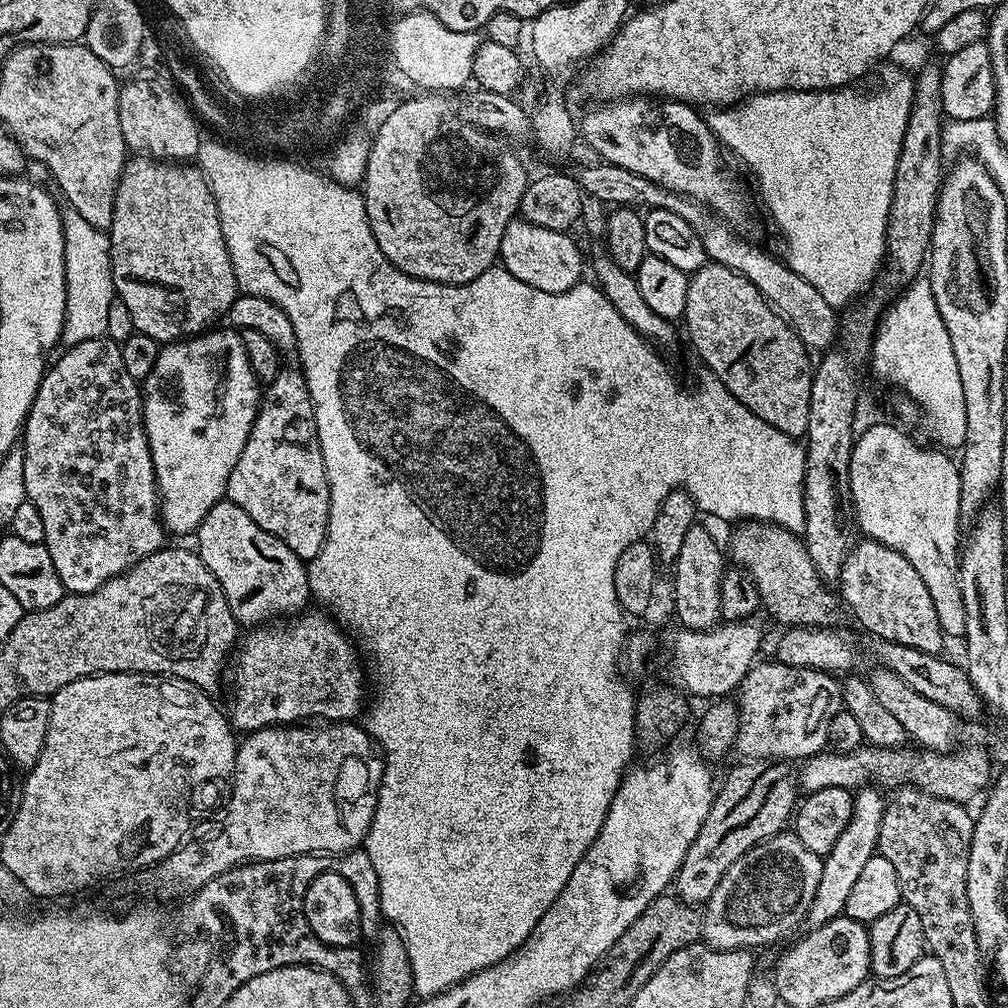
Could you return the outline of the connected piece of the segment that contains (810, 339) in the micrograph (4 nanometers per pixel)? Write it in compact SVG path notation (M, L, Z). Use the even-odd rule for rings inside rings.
M595 162L588 164L581 172L578 172L580 189L584 191L585 197L597 200L600 204L607 206L619 206L622 208L634 208L637 210L651 210L661 208L670 210L670 214L678 214L694 234L698 234L698 242L702 242L705 257L713 264L721 264L738 274L742 274L754 286L758 286L760 293L765 296L769 304L780 313L787 324L798 334L798 338L804 347L809 350L828 350L837 343L838 340L838 312L794 270L790 270L783 259L770 256L763 252L756 245L751 244L744 236L739 236L735 232L733 225L725 220L723 216L707 208L705 204L700 204L696 200L690 199L677 192L666 190L658 186L658 182L650 182L642 174L634 174L634 170L626 170L622 166Z

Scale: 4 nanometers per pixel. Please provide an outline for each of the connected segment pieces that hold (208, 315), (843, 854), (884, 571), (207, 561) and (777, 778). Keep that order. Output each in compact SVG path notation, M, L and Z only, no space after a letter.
M129 159L118 182L114 222L107 235L115 299L126 302L137 333L149 335L161 345L166 345L207 332L227 317L238 295L234 266L222 238L220 215L212 197L212 188L199 167L188 162Z
M865 786L853 795L850 822L838 836L838 842L834 842L827 856L823 857L824 865L822 878L818 882L818 894L808 911L807 923L812 928L822 926L828 920L833 920L843 913L846 898L850 898L850 890L854 890L854 882L858 882L866 862L870 862L870 858L877 855L885 803L885 793L876 786Z
M864 538L861 541L849 551L838 581L841 599L860 622L859 627L877 639L939 655L944 650L946 637L922 576L896 550L876 540Z
M219 500L212 507L210 514L202 518L194 539L202 562L210 574L218 578L230 610L241 625L259 626L277 618L291 618L309 607L305 561L300 560L286 542L262 530L262 526L232 500Z
M750 760L740 762L737 768L730 769L728 781L721 788L719 785L710 814L706 818L698 838L694 838L680 871L676 873L674 888L680 899L685 900L688 904L703 905L710 898L710 894L714 894L714 886L718 886L718 882L722 882L722 874L726 870L730 870L730 866L734 866L734 862L738 862L738 858L742 858L742 854L746 854L746 850L758 846L772 836L781 835L787 829L784 828L787 824L789 827L798 807L796 792L798 793L798 772L789 761Z

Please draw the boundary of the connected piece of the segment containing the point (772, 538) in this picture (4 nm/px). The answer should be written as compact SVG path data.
M750 520L739 525L732 536L732 556L737 565L751 576L760 591L763 605L772 611L780 626L818 628L833 623L836 616L838 596L818 574L810 558L807 546L797 533L780 528L777 524L766 524Z

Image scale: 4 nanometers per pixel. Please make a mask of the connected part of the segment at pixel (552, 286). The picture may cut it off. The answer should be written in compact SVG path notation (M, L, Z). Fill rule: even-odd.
M517 218L510 222L510 226L506 226L506 234L502 234L498 260L507 272L514 274L514 278L526 282L532 288L565 292L582 280L580 248L572 238L569 233L542 230L542 226L534 226L523 218Z

